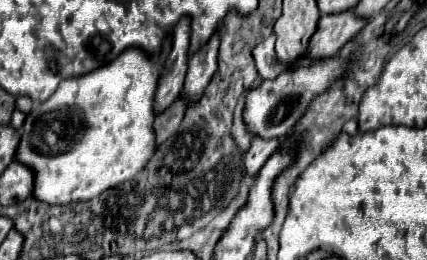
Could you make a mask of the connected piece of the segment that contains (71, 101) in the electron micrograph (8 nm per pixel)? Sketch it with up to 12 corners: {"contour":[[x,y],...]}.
{"contour":[[128,48],[32,106],[36,200],[92,200],[178,130],[158,58]]}

